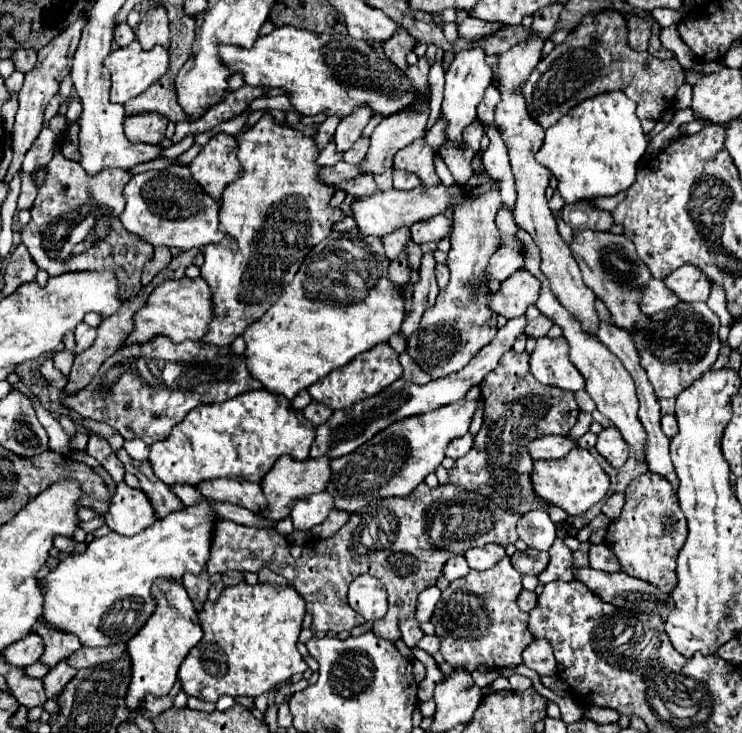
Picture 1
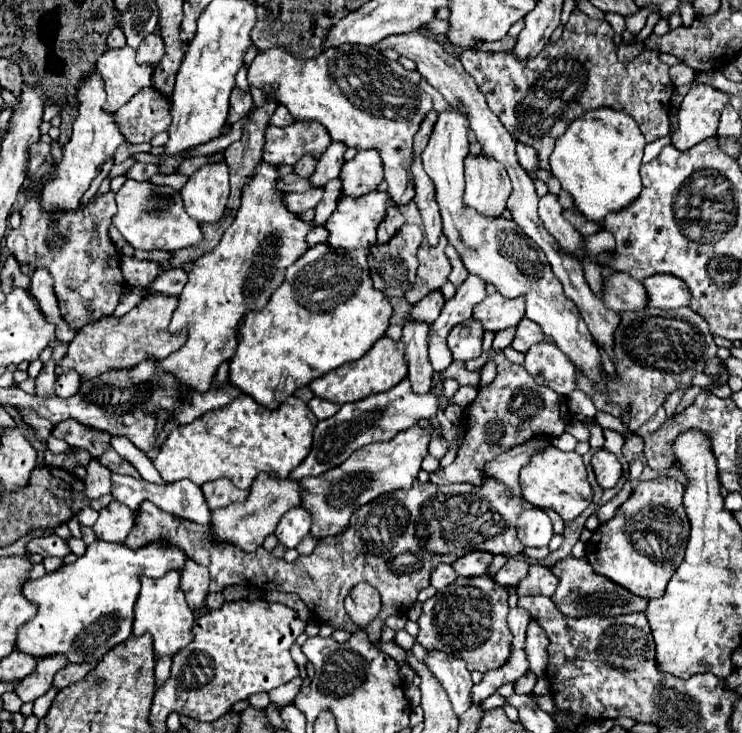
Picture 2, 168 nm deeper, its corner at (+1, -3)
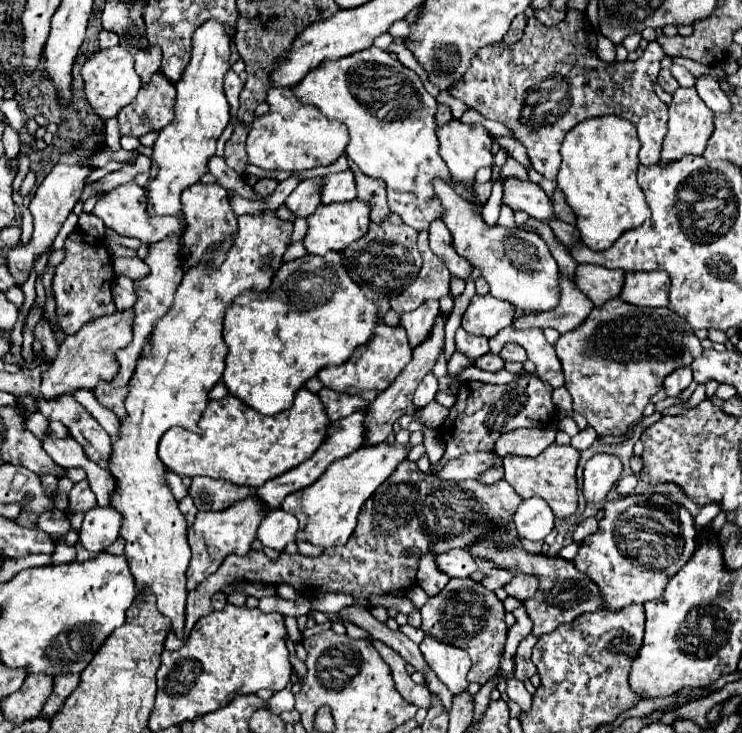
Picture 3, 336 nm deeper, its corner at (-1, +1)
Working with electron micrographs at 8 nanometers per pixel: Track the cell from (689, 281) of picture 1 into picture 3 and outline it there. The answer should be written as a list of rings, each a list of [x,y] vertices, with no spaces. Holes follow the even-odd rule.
[[[663,270],[653,272],[627,272],[621,298],[633,306],[659,308],[669,304],[669,274]]]

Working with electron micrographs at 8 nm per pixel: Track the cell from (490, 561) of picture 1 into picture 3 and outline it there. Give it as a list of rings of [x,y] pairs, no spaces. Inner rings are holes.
[[[457,548],[447,554],[437,554],[435,562],[439,570],[443,570],[451,578],[469,578],[477,570],[477,562],[473,556],[469,556],[469,550]]]

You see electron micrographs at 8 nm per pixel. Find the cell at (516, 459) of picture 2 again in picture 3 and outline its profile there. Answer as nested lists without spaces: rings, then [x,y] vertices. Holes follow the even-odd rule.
[[[495,450],[489,452],[475,452],[475,454],[461,454],[459,458],[453,458],[441,472],[435,476],[441,480],[467,480],[467,478],[479,478],[485,470],[501,466],[503,458],[497,456]]]

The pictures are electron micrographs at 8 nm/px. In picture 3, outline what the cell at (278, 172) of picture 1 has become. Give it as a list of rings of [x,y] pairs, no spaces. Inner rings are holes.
[[[263,212],[261,216],[239,216],[239,232],[233,234],[233,244],[225,254],[225,262],[219,268],[213,268],[213,248],[205,252],[205,260],[201,264],[195,264],[189,268],[175,292],[175,302],[171,310],[157,320],[151,342],[153,350],[143,356],[137,362],[135,374],[131,378],[131,390],[125,398],[125,408],[127,408],[127,418],[121,420],[121,438],[113,442],[113,456],[111,456],[111,466],[109,472],[117,480],[117,490],[113,492],[111,506],[123,514],[123,526],[121,526],[121,536],[125,538],[125,556],[129,558],[129,568],[131,574],[137,582],[137,590],[143,594],[145,590],[151,590],[157,598],[157,608],[163,616],[171,618],[169,632],[173,632],[177,638],[185,638],[185,602],[187,602],[187,586],[185,586],[185,572],[191,560],[191,550],[187,544],[187,522],[181,516],[177,508],[177,500],[173,498],[171,490],[163,482],[165,466],[161,464],[157,456],[157,446],[161,436],[173,428],[181,426],[187,430],[195,430],[197,422],[207,408],[209,402],[209,390],[221,380],[223,368],[225,368],[225,356],[227,356],[227,346],[223,340],[223,316],[227,308],[233,304],[235,296],[255,290],[255,292],[265,292],[279,266],[283,264],[283,254],[289,248],[293,232],[293,222],[277,218],[275,212]]]

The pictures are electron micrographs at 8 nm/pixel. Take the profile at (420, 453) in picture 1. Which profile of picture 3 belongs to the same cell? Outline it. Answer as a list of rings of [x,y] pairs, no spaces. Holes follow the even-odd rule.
[[[375,444],[375,446],[361,446],[353,456],[345,456],[345,460],[337,460],[337,464],[331,464],[325,470],[325,476],[317,480],[317,484],[311,484],[309,488],[291,492],[281,508],[285,512],[291,512],[299,520],[299,532],[297,540],[311,542],[321,548],[333,548],[347,544],[355,524],[357,514],[361,506],[367,502],[367,498],[397,470],[397,466],[407,460],[411,446],[409,444]]]

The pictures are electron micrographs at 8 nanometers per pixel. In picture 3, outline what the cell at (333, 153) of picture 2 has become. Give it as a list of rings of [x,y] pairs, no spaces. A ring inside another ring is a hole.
[[[323,176],[303,180],[285,200],[287,208],[293,210],[297,216],[311,216],[315,212],[315,208],[321,204],[321,184],[323,184],[323,180],[325,180]]]

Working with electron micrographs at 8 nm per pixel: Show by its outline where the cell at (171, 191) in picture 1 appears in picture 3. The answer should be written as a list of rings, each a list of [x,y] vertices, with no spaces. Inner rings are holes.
[[[127,182],[117,186],[115,190],[107,192],[93,208],[93,214],[99,216],[107,228],[119,232],[121,236],[131,236],[131,238],[139,238],[145,244],[155,244],[165,240],[171,234],[183,236],[185,234],[185,222],[177,216],[149,216],[147,214],[147,192],[145,188],[137,186],[135,182]]]

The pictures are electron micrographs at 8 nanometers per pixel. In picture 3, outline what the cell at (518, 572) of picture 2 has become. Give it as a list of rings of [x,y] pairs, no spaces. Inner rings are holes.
[[[493,568],[491,572],[487,572],[487,576],[481,580],[481,584],[489,590],[497,590],[497,588],[503,588],[505,584],[509,584],[509,580],[513,578],[515,574],[505,570],[505,568]]]

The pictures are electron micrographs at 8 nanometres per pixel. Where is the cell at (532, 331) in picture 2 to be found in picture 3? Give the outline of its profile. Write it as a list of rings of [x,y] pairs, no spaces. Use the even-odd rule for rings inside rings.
[[[505,344],[505,348],[501,350],[499,356],[503,360],[509,360],[509,362],[525,362],[527,360],[525,348],[521,348],[519,344]]]

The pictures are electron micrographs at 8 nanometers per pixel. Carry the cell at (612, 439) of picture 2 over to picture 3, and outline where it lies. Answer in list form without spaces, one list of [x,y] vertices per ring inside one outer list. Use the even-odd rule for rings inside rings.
[[[587,424],[587,428],[583,432],[579,432],[577,436],[571,438],[571,446],[577,448],[577,450],[587,450],[595,440],[597,440],[597,432],[595,432],[593,426]]]

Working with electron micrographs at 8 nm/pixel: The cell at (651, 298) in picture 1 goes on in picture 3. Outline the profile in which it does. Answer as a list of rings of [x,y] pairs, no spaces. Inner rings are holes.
[[[579,264],[577,266],[577,286],[581,292],[595,304],[601,306],[611,298],[617,298],[623,288],[625,272],[607,270],[597,264]]]

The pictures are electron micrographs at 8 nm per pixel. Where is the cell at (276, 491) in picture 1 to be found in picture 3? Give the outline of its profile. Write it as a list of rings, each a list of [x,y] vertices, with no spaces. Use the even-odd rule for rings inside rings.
[[[253,494],[245,500],[239,500],[237,504],[231,504],[229,508],[225,508],[221,512],[199,512],[187,532],[191,554],[193,554],[191,564],[187,568],[187,588],[195,590],[209,574],[213,574],[219,568],[219,564],[225,556],[229,556],[229,554],[245,556],[251,550],[251,544],[255,542],[255,536],[257,536],[257,528],[267,512],[269,512],[269,508],[265,508],[263,500],[257,494]]]

